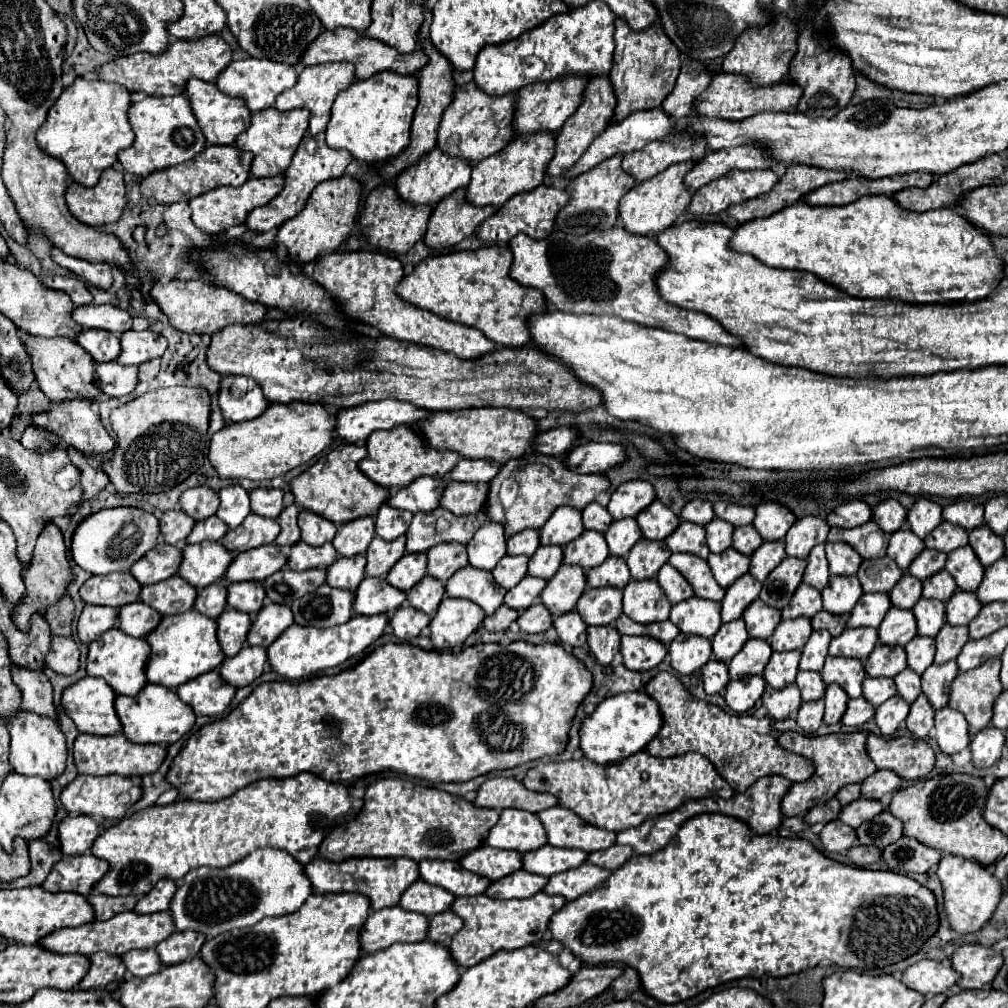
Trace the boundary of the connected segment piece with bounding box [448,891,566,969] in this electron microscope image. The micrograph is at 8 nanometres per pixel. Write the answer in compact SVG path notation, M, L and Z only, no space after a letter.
M536 893L530 899L490 899L486 895L474 895L474 897L456 897L450 911L458 915L464 925L454 937L450 939L450 955L460 967L472 967L486 957L494 955L496 951L504 949L518 949L532 945L540 941L542 933L546 931L546 925L550 921L550 915L556 913L566 901L562 897L552 897L546 893Z

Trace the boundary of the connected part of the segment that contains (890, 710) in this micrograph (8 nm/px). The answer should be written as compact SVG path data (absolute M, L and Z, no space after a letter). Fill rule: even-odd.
M894 695L894 697L890 697L890 701L876 707L874 721L880 727L882 735L892 735L898 729L898 725L906 719L908 709L910 709L910 705L906 701L902 701L900 695Z

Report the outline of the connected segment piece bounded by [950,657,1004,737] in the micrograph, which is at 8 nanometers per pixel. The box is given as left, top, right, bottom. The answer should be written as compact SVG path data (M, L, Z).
M988 659L974 671L958 673L950 689L950 707L964 713L970 735L974 737L992 721L992 709L998 695L1004 691L1000 685L1000 661Z

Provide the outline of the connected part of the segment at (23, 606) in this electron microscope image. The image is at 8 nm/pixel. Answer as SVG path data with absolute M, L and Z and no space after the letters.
M46 523L38 541L36 541L36 547L34 547L34 553L32 553L32 559L30 563L24 567L24 585L26 585L26 595L24 599L18 603L18 607L12 609L12 619L14 619L14 625L26 633L26 629L30 629L30 615L40 611L44 613L44 609L48 605L54 605L58 601L58 597L64 595L66 591L66 585L68 581L72 579L72 573L70 573L70 563L66 559L66 545L62 541L62 533L60 529L54 525L54 523Z

